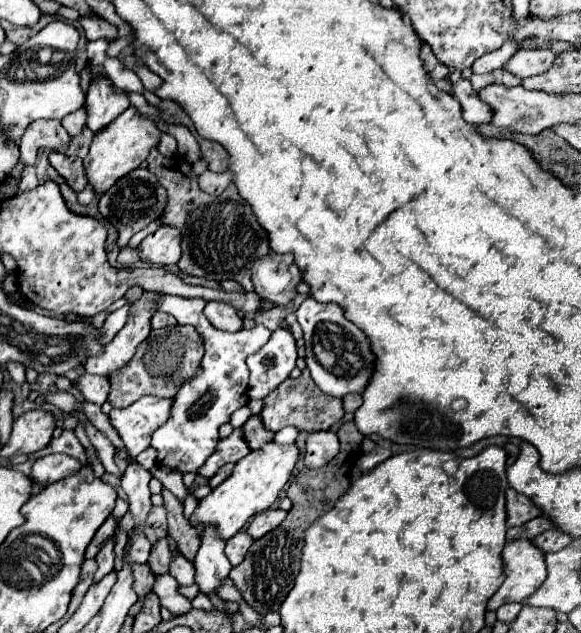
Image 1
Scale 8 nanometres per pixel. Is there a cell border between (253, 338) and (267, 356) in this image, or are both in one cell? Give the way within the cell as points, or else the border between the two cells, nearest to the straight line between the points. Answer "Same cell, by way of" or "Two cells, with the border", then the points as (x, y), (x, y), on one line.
Two cells, with the border (249, 400), (247, 394), (249, 374), (246, 371), (245, 362), (249, 356), (258, 353), (261, 347), (266, 345), (273, 332)

